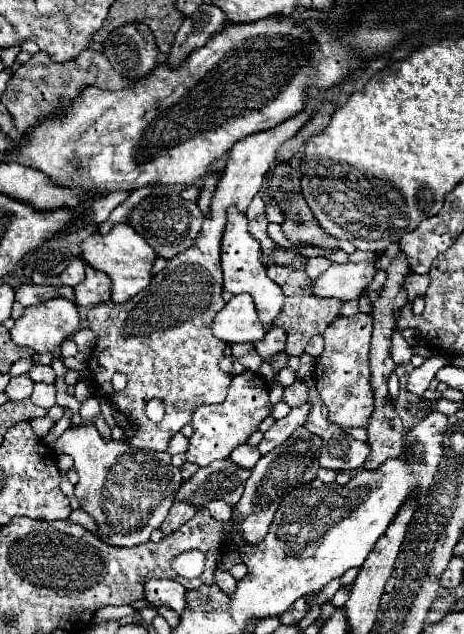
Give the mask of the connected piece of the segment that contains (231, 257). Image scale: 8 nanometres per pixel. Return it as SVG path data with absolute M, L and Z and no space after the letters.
M229 207L227 211L225 235L221 237L221 269L223 269L223 287L233 295L249 293L255 299L261 323L265 325L265 329L269 329L273 325L273 319L279 315L283 307L283 291L275 281L267 277L267 267L261 261L261 243L249 233L247 217L245 213L237 211L237 207Z

